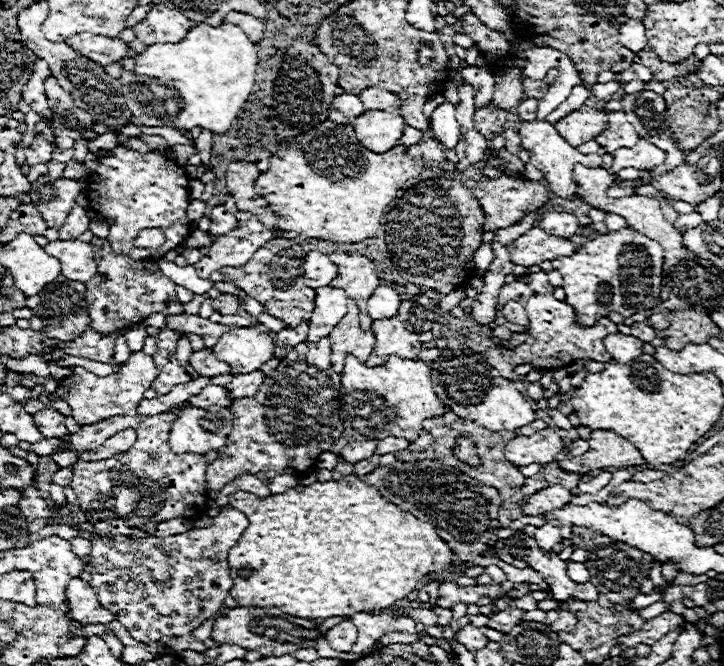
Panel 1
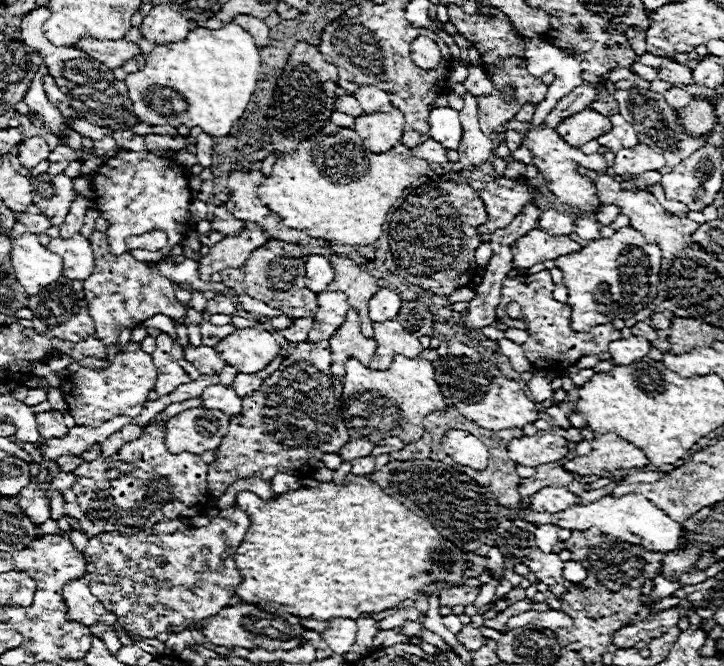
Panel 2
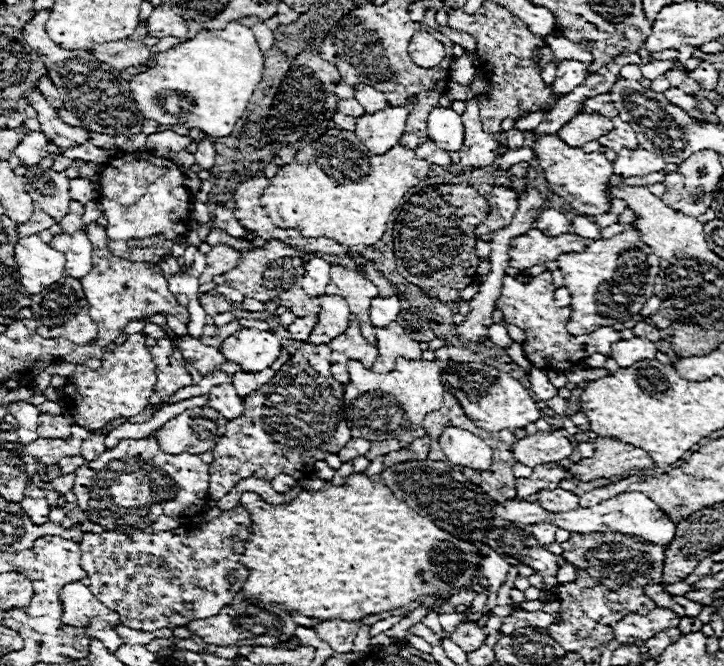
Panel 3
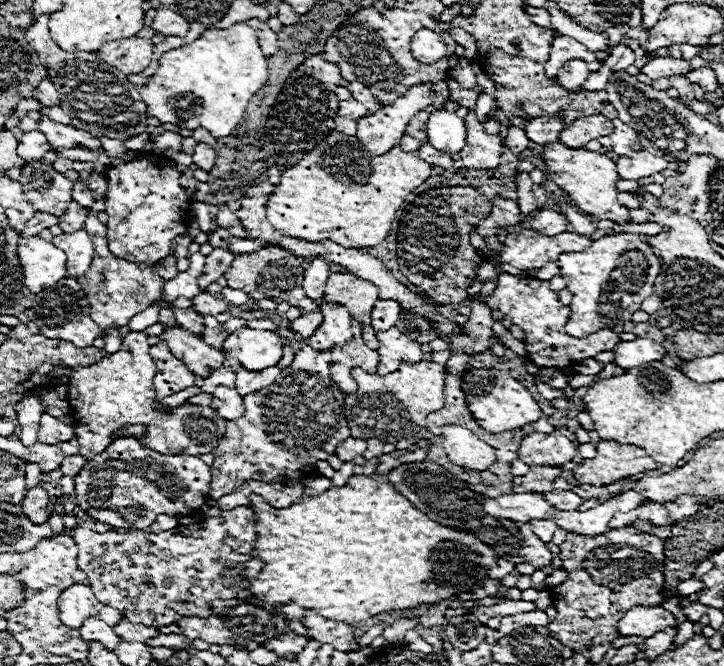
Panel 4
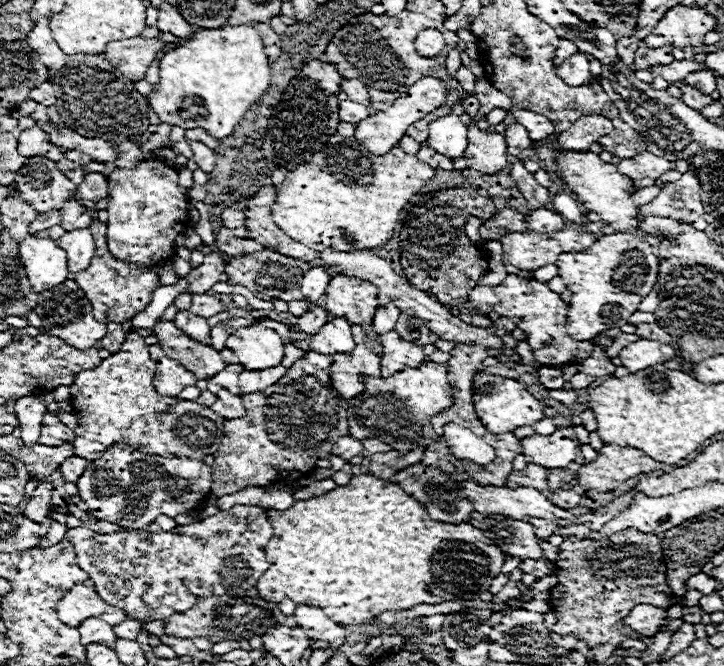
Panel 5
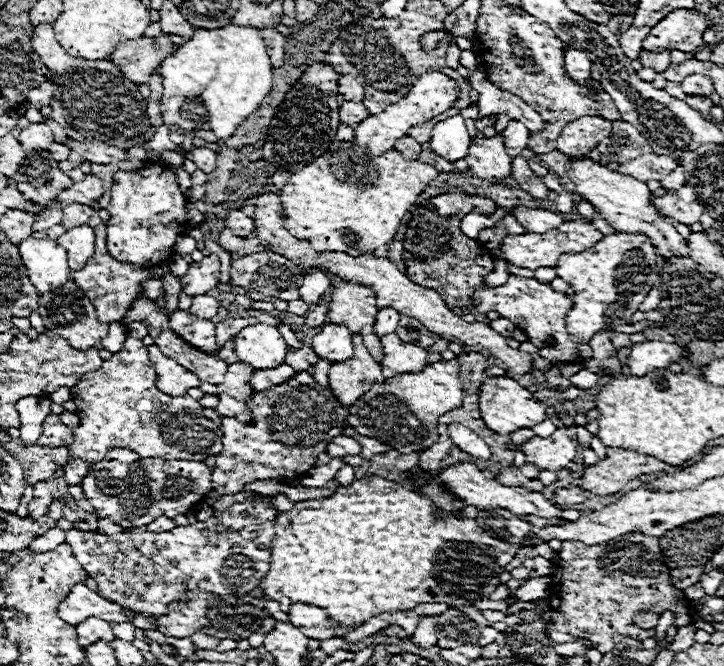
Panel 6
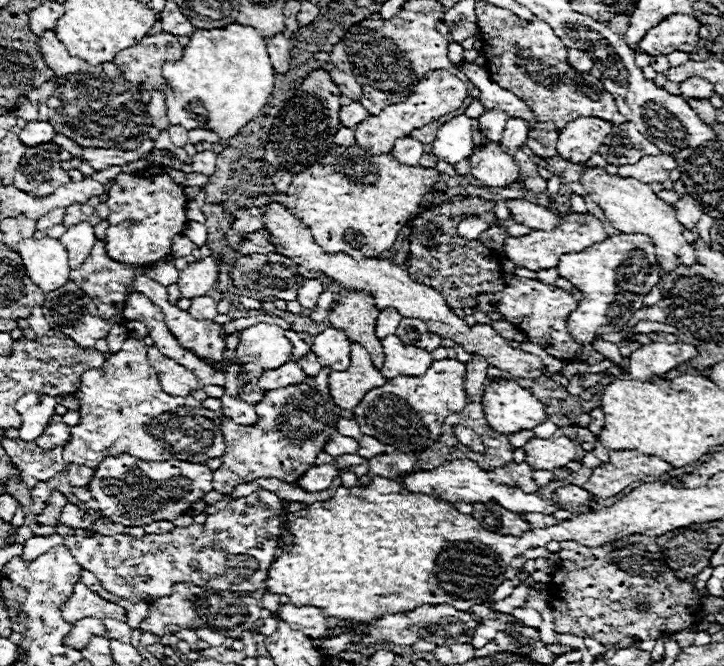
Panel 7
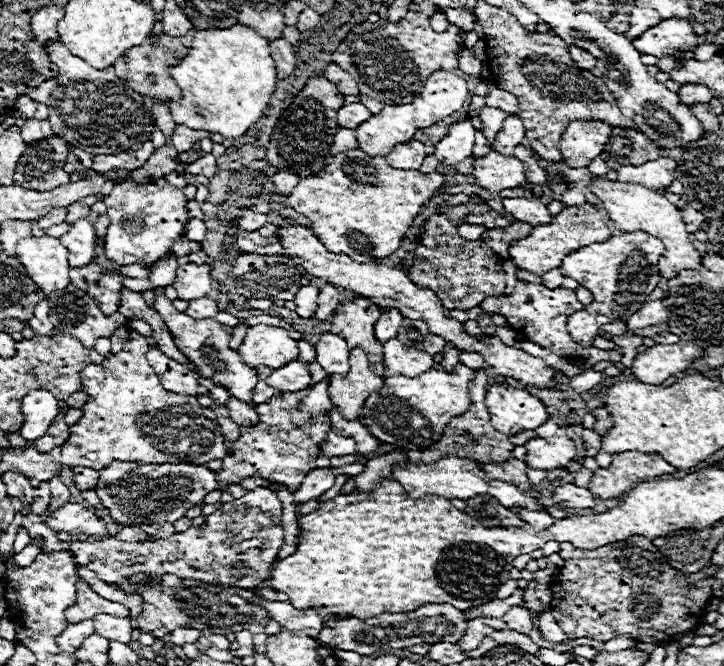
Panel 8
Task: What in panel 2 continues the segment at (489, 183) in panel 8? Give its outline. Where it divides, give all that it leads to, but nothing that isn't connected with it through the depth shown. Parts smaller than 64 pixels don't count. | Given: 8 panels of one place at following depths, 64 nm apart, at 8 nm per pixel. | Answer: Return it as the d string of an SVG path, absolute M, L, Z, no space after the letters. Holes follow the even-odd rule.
M470 92L464 96L464 108L460 110L460 122L464 128L462 144L458 150L460 162L470 164L470 166L490 162L494 156L494 142L480 130L478 104Z

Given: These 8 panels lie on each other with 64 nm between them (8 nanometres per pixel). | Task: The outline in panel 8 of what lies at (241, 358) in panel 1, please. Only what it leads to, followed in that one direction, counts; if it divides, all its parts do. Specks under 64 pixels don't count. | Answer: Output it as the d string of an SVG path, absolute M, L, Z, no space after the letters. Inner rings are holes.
M258 324L248 328L238 354L252 368L268 366L276 370L288 364L288 360L296 360L300 350L296 340L292 340L286 330Z

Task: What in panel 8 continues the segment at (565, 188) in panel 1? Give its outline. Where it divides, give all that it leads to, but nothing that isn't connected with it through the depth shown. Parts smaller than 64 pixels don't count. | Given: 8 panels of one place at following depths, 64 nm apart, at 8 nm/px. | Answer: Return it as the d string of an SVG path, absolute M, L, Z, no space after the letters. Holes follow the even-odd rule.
M594 178L592 194L596 194L598 200L606 206L606 212L618 230L622 230L622 232L642 230L642 232L648 232L662 240L662 244L666 246L666 252L660 260L662 278L670 280L670 278L678 276L680 270L700 270L702 268L700 252L688 240L688 230L686 230L680 210L674 204L670 204L662 194L658 194L650 188L644 188L640 184L624 184L618 180L610 182L608 178Z

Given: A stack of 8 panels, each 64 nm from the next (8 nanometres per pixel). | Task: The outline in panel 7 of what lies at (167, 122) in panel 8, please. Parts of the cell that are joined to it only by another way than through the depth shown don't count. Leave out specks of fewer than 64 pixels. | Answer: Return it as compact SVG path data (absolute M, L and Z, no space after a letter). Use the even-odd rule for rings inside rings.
M152 92L152 102L148 104L148 114L152 118L152 126L156 126L158 130L168 130L172 124L166 116L166 104L164 104L164 94L160 92Z

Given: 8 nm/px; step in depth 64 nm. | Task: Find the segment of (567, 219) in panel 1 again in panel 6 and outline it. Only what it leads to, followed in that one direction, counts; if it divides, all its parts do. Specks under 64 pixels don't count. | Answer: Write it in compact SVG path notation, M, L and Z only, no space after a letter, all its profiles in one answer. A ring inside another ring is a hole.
M514 206L510 208L510 212L516 216L516 220L520 220L520 224L524 224L524 228L528 228L530 232L550 232L554 228L558 228L564 220L560 218L560 214L554 214L550 210L540 210L540 208L524 208L524 206Z

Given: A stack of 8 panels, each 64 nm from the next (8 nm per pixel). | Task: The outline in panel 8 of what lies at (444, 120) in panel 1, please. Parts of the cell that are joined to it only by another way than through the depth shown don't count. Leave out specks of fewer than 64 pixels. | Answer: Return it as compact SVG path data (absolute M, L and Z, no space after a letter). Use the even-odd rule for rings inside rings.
M466 116L464 120L452 124L448 134L436 144L434 156L440 160L444 166L456 166L458 162L466 160L472 156L474 148L474 128L470 124L470 118Z

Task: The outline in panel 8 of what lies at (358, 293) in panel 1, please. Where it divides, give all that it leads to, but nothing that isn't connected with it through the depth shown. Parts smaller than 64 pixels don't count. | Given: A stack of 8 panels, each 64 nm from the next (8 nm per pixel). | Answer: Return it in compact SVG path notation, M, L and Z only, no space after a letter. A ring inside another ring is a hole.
M360 296L344 304L332 318L332 332L344 336L348 348L360 348L368 354L372 370L382 376L382 344L374 336L374 324L380 318L380 308Z

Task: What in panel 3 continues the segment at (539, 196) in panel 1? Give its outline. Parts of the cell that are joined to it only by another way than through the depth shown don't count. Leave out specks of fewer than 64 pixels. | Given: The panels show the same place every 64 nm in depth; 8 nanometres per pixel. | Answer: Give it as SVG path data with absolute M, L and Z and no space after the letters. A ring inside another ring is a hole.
M494 186L492 192L486 196L490 212L488 218L476 226L476 236L482 234L492 234L498 228L504 228L512 222L512 216L518 210L518 192L504 188L504 186Z

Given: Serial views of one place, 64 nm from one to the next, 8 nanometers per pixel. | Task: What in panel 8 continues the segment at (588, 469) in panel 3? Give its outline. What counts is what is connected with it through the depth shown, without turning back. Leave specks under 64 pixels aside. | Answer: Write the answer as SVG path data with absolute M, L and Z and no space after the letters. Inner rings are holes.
M640 452L614 454L610 468L598 468L594 472L588 490L598 498L610 500L628 492L634 484L644 482L646 478L674 472L676 468L656 454L640 454Z

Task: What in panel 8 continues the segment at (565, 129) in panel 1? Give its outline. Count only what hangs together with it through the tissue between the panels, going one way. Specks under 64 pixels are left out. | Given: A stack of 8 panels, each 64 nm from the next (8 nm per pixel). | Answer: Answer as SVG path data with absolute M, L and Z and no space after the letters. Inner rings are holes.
M576 120L560 136L560 152L570 168L586 168L604 152L612 128L598 120Z

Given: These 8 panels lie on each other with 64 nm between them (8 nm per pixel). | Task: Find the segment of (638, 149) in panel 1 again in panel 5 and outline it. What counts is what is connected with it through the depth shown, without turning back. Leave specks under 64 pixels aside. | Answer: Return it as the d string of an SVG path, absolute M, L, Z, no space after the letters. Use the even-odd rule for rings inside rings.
M644 152L638 154L634 158L624 158L618 162L618 172L624 176L630 176L632 180L642 180L642 178L660 178L662 174L666 174L668 170L672 170L672 162L662 158L662 156L654 156L652 152Z

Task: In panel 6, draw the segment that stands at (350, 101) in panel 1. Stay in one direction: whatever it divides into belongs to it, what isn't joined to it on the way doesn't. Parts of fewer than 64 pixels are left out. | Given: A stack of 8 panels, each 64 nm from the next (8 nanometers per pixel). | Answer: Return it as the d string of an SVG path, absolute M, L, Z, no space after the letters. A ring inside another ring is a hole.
M344 102L340 106L340 122L344 124L352 124L352 128L364 120L364 116L368 116L368 110L364 108L364 104L360 102Z

